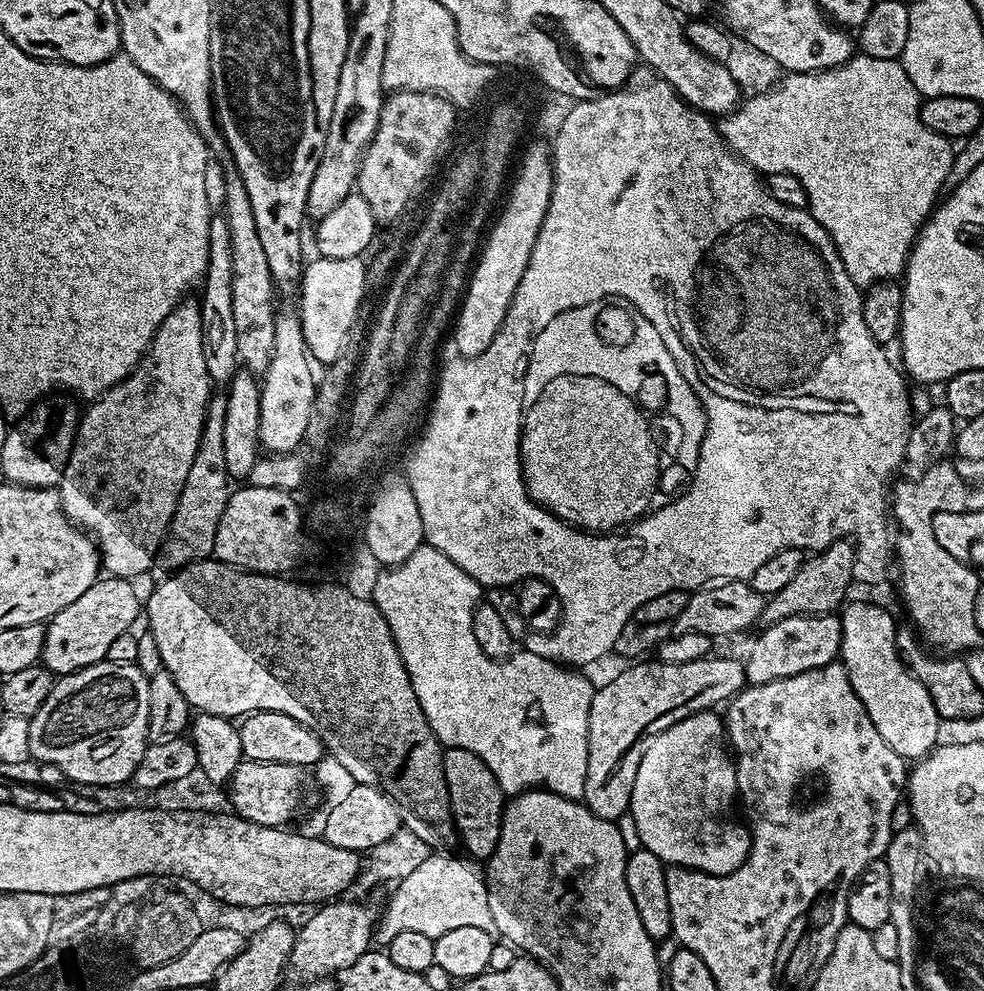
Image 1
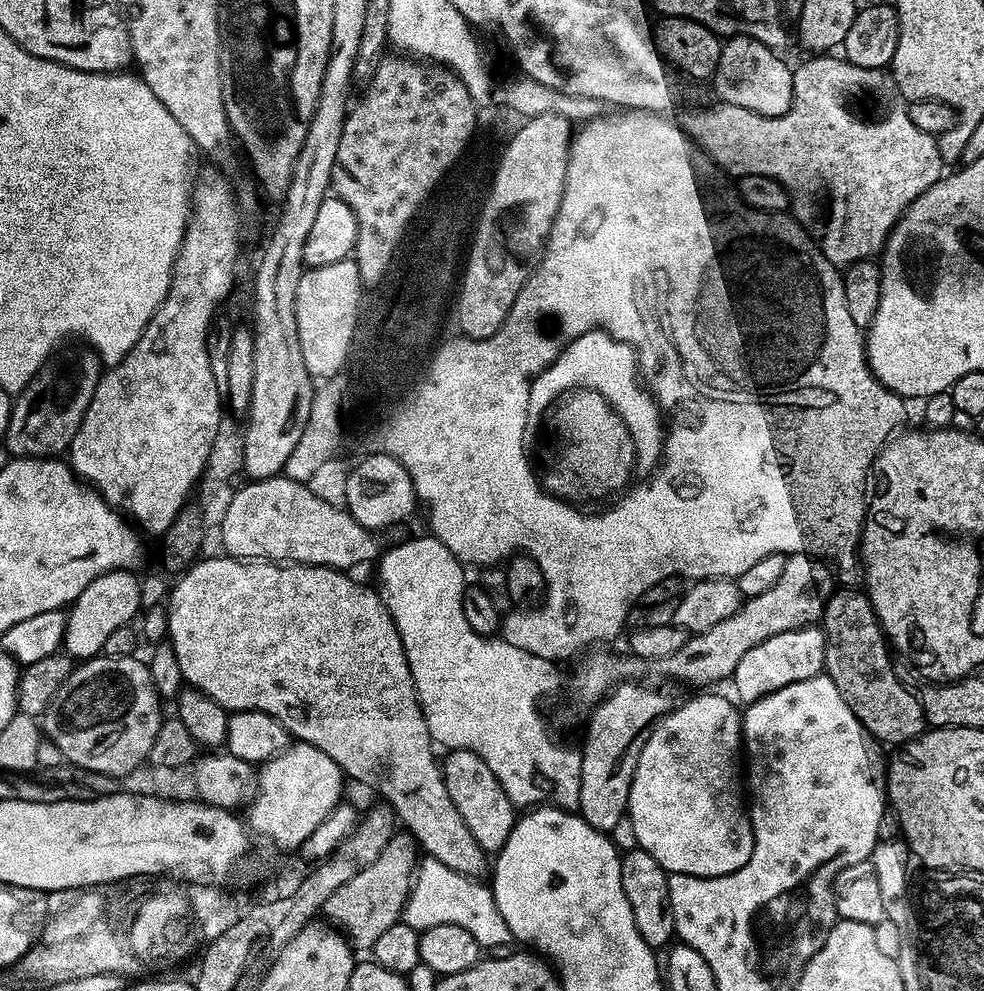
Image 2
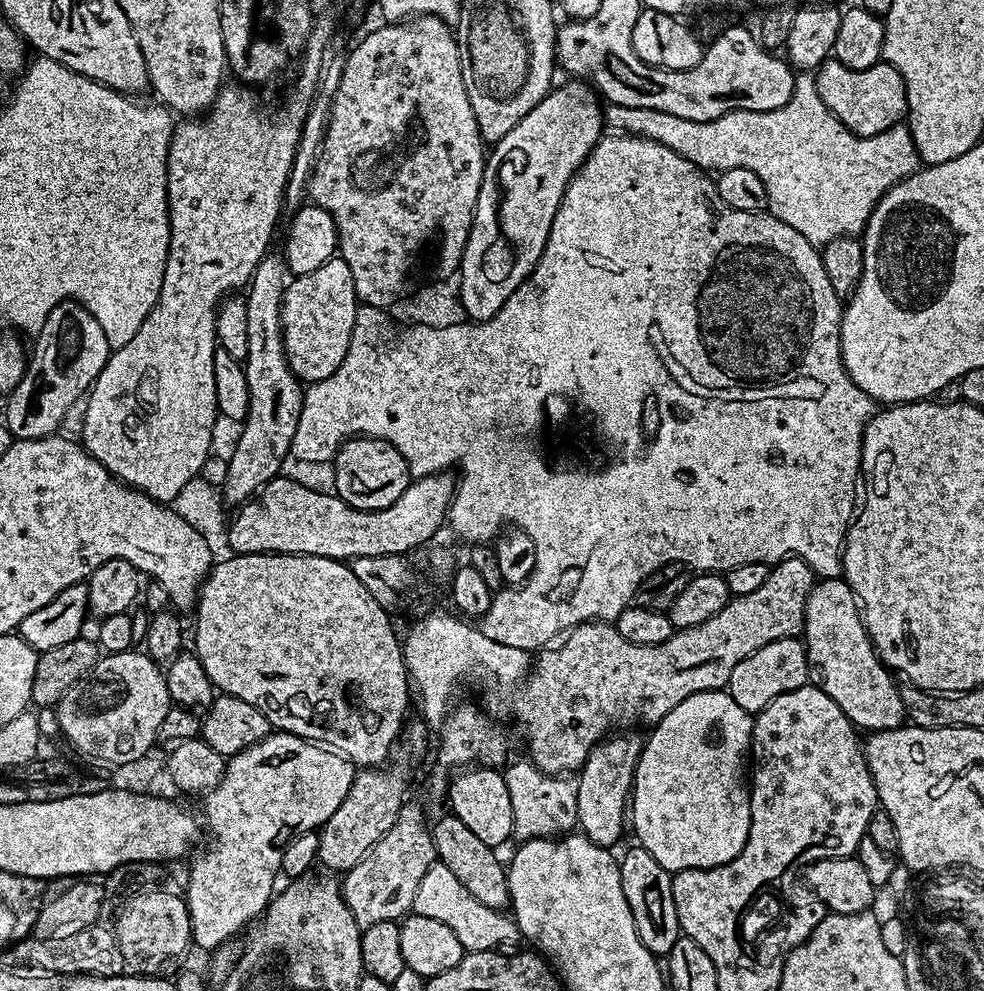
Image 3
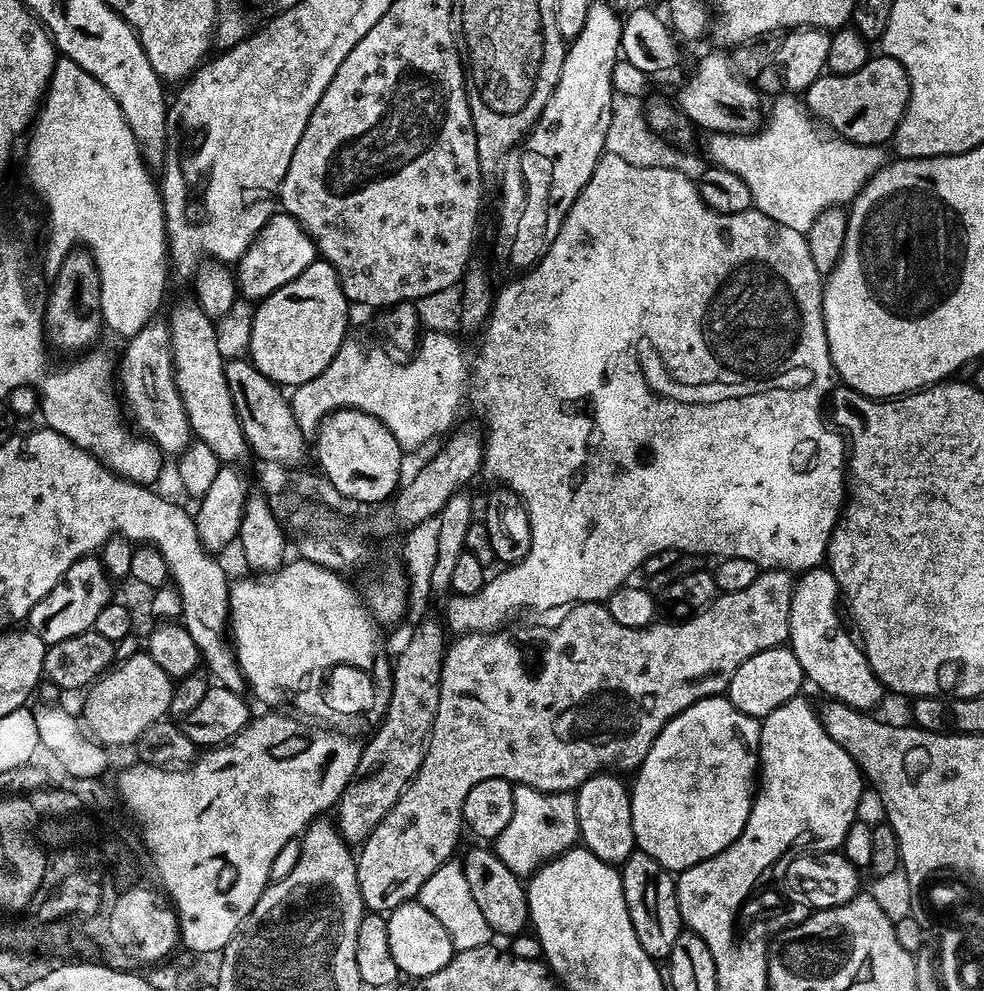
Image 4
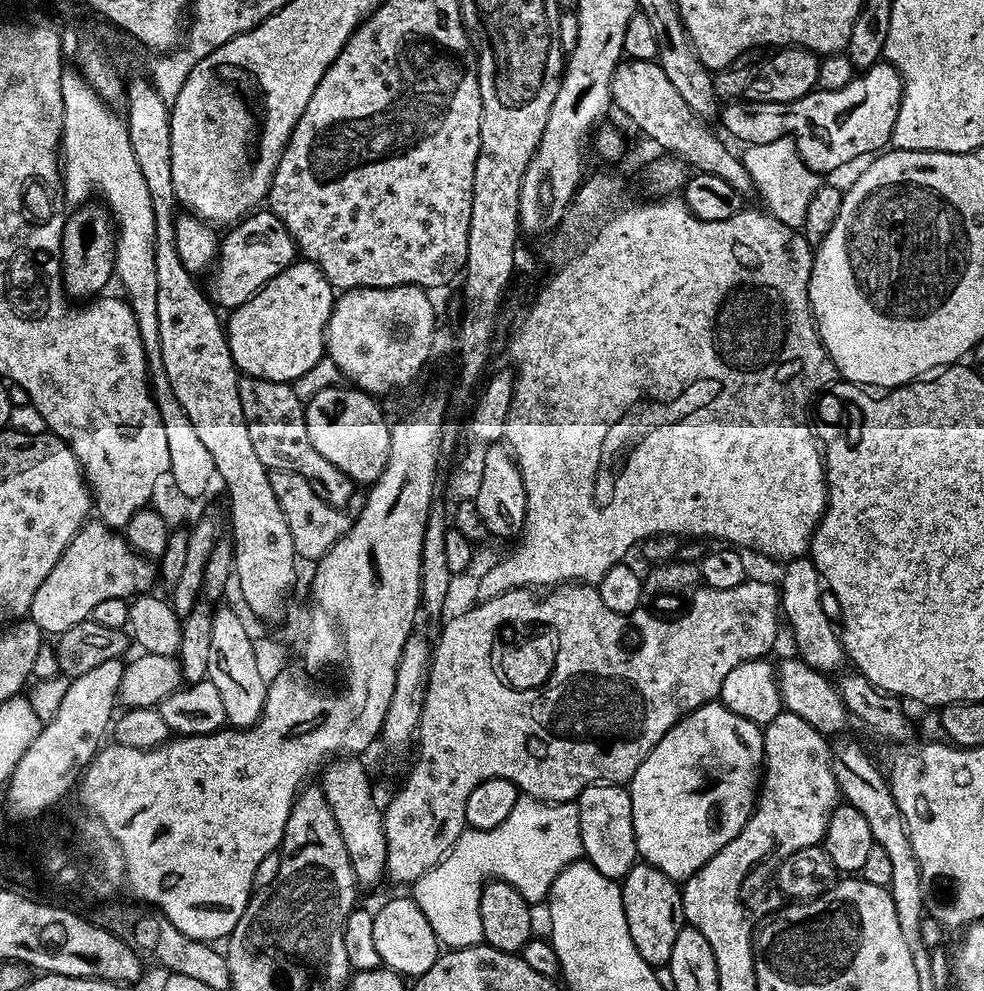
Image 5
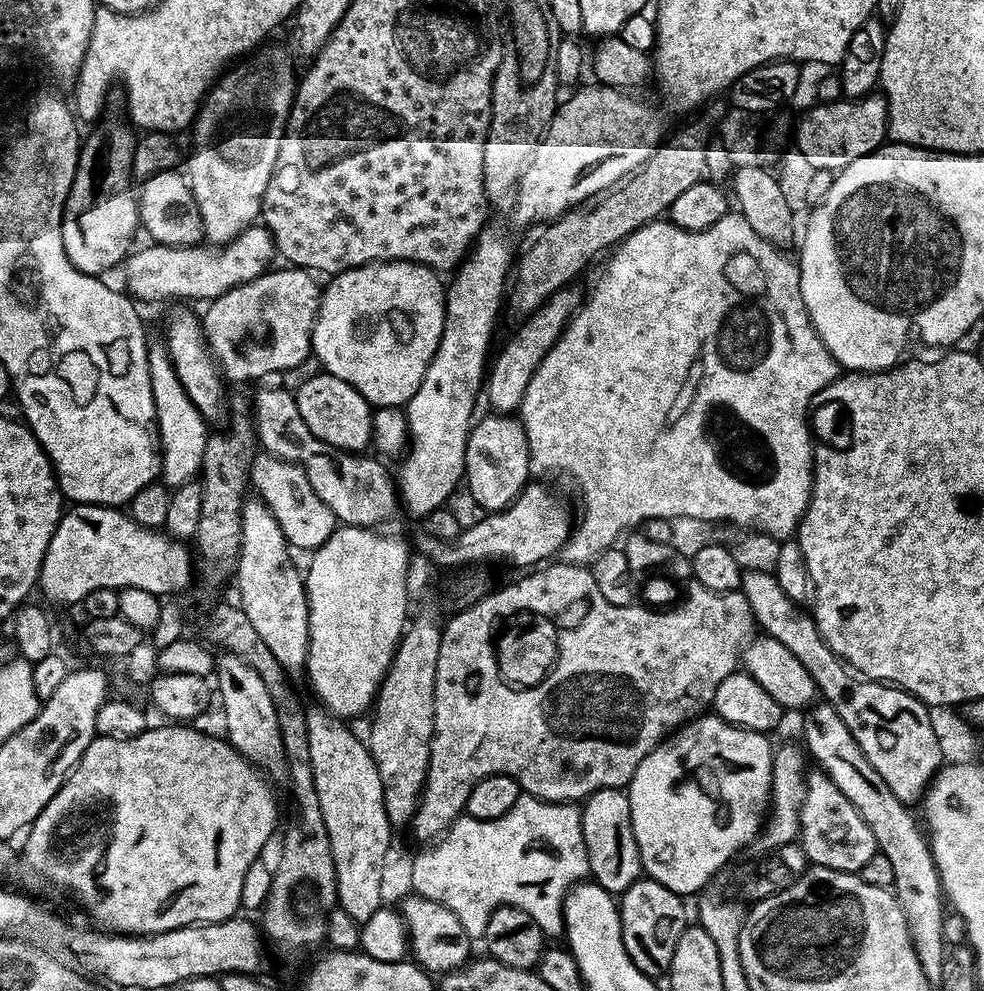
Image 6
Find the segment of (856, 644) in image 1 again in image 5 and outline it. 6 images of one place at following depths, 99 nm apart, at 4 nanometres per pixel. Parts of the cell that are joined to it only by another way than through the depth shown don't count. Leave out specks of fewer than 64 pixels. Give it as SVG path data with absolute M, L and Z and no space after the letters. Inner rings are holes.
M808 558L789 560L783 568L784 577L778 580L780 606L783 619L787 627L788 624L792 627L792 636L800 647L799 659L822 673L831 673L831 668L838 667L842 662L845 663L846 653L841 637L838 635L837 625L834 620L832 625L831 618L824 613L824 600L820 597L820 588L822 592L820 572Z

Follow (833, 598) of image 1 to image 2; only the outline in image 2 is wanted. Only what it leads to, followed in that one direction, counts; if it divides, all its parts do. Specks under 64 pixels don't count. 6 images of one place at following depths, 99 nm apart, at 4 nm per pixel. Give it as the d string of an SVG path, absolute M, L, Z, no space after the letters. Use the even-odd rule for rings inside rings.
M806 552L791 553L776 585L762 594L747 597L742 607L730 614L726 622L718 622L718 626L710 626L710 630L689 635L682 650L676 650L670 658L659 661L658 668L684 684L727 681L738 662L742 662L746 650L754 650L758 642L766 642L766 638L774 638L774 634L819 625L833 591L834 572L823 559Z

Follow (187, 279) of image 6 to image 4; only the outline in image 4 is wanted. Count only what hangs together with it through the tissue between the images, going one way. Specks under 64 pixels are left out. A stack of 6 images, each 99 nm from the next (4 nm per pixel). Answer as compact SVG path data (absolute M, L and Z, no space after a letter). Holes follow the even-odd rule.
M278 210L266 222L266 226L250 242L246 254L235 265L234 275L239 295L251 302L259 302L278 290L278 286L286 286L286 282L294 282L302 270L306 270L318 259L316 244L302 230L300 223L286 211Z

